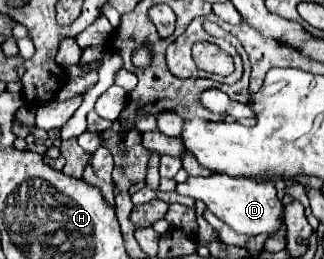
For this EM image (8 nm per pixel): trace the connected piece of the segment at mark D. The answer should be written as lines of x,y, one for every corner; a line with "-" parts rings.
210,175
210,177
190,177
186,183
178,183
176,191
180,195
192,197
194,201
204,201
206,207
236,233
258,235
268,233
268,237
276,235
282,227
282,201
276,197
274,181
258,183
246,177
230,177
230,175

